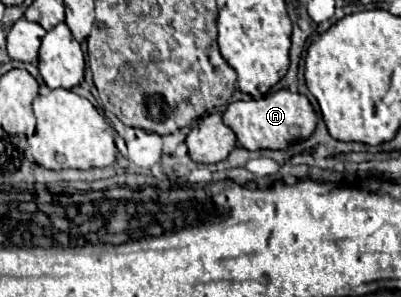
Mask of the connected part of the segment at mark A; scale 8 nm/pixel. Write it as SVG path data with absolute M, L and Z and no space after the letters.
M279 89L261 99L251 101L235 101L223 113L223 123L231 127L237 135L237 141L249 149L287 149L293 141L307 139L317 125L317 115L309 99L301 93L291 93L287 89Z

